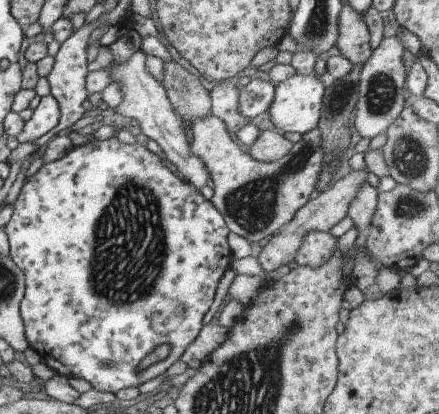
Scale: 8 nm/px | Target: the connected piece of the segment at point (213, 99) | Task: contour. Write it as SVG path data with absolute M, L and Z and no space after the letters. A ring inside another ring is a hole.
M235 79L217 82L208 93L211 115L217 117L232 136L249 123L250 118L238 110L240 91L235 82Z

